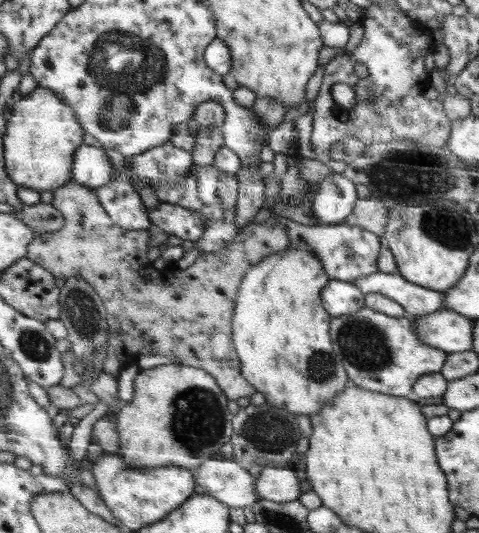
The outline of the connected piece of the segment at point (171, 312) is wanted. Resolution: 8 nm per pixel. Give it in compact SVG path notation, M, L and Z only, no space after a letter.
M70 181L56 190L52 204L65 216L66 226L51 234L39 234L28 249L27 258L54 273L60 283L68 281L70 277L84 277L102 295L109 313L111 333L104 365L106 373L120 379L122 369L126 365L138 363L142 355L164 354L168 358L178 358L184 365L207 370L232 400L237 401L241 397L250 397L256 393L255 386L242 375L241 361L230 340L230 325L234 325L233 315L238 299L238 288L246 272L260 263L260 260L290 246L291 241L284 227L273 217L258 225L251 222L241 228L235 239L224 248L215 252L201 253L190 267L184 269L181 265L171 265L166 271L160 272L154 261L149 261L145 255L148 253L150 241L146 238L146 231L129 230L116 224L101 202L94 188L80 185L76 181Z

